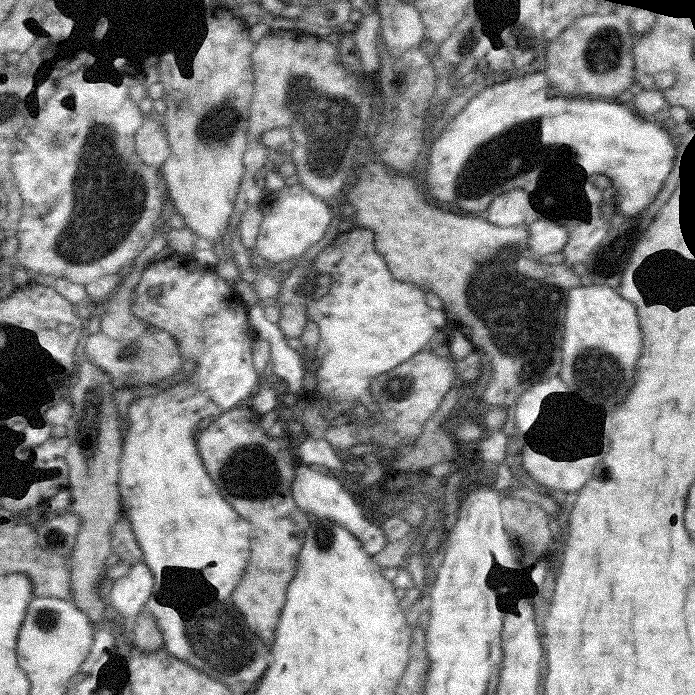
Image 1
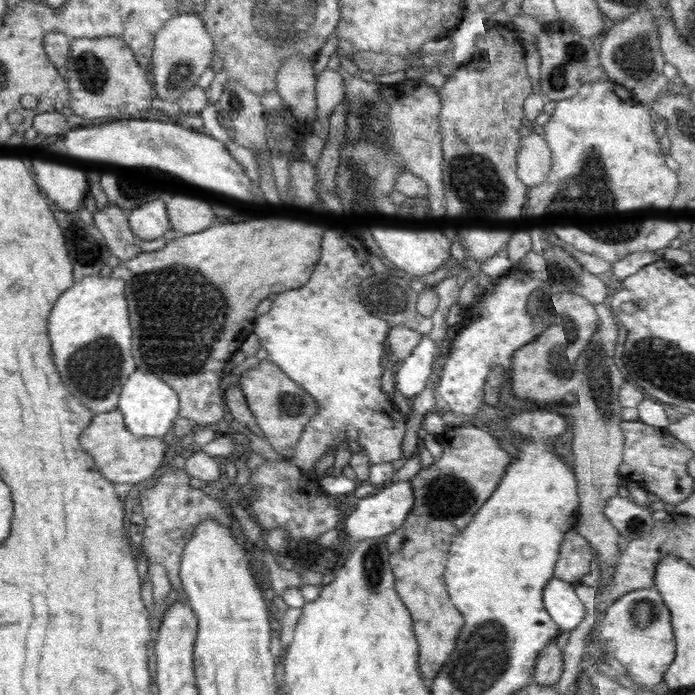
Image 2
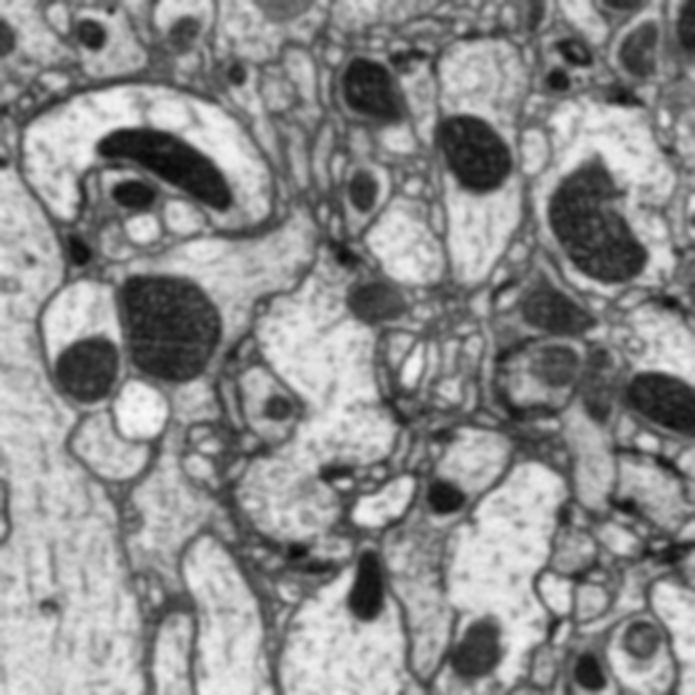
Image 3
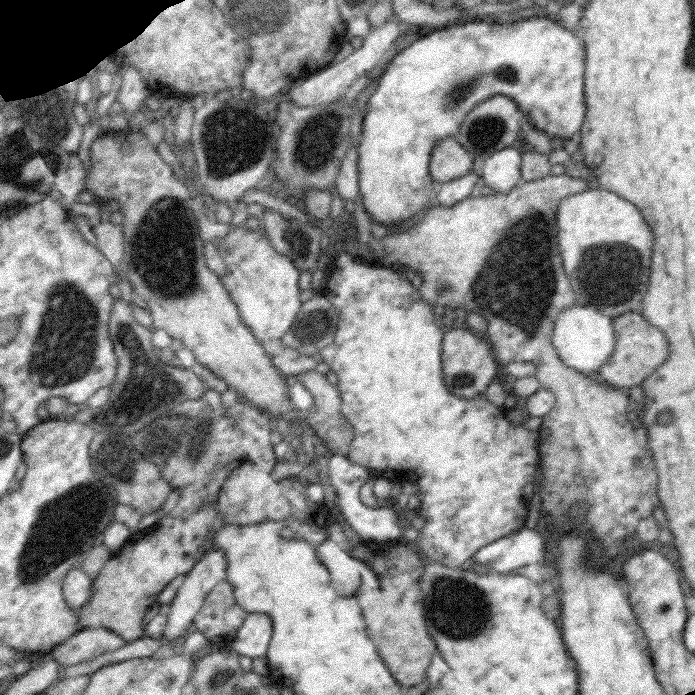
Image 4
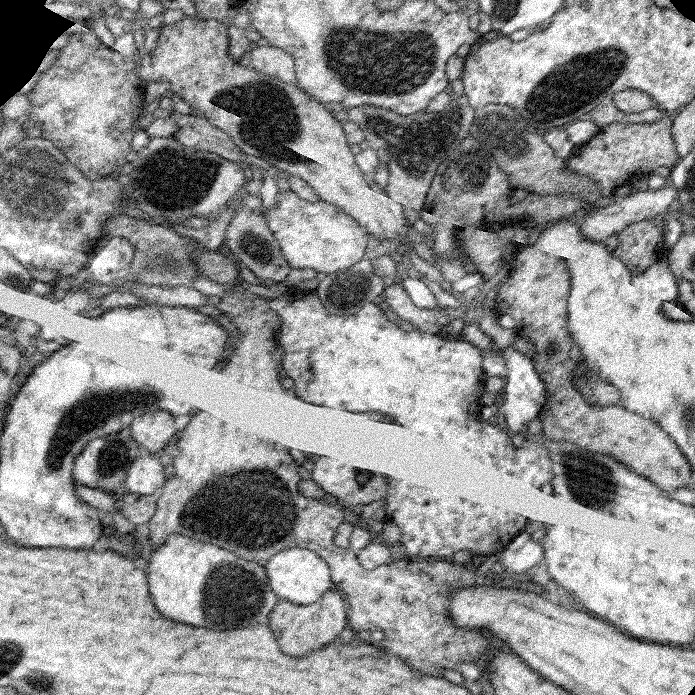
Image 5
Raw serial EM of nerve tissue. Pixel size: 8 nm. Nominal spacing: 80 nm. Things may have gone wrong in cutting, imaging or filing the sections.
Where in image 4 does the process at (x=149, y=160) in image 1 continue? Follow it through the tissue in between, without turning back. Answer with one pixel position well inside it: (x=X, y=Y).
(x=109, y=241)

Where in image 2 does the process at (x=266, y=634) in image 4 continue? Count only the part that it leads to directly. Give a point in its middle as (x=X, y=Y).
(x=566, y=609)

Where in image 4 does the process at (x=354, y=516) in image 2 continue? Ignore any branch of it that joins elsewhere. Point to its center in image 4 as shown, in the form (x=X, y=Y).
(x=382, y=524)

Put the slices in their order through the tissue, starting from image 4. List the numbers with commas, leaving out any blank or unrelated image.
4, 5, 3, 2, 1

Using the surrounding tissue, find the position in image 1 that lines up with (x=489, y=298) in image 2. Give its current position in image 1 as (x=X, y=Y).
(x=210, y=288)

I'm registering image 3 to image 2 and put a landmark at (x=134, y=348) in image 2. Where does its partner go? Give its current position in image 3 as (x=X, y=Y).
(x=131, y=346)

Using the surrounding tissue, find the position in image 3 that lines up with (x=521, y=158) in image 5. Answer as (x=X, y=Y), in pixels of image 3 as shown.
(x=588, y=405)

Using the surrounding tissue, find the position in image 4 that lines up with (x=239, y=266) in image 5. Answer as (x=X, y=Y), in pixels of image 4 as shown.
(x=307, y=216)

